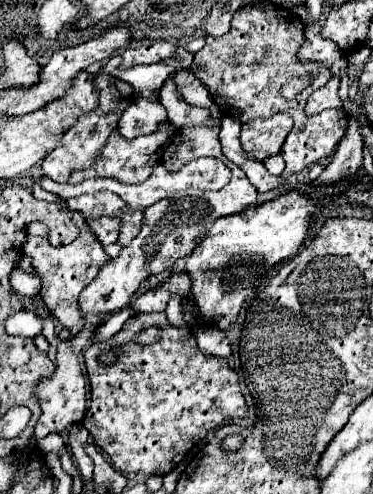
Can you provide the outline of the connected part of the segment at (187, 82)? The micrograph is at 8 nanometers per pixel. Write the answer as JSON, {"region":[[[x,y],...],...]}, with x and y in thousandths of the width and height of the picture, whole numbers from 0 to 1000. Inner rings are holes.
{"region":[[[472,146],[466,150],[466,166],[477,174],[477,186],[488,190],[488,198],[504,211],[547,215],[547,219],[558,219],[568,211],[563,186],[552,182],[552,174],[515,146]]]}

